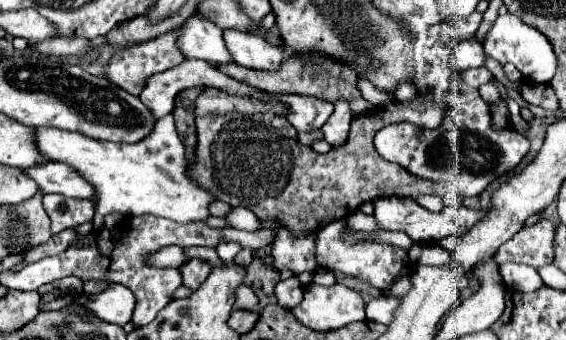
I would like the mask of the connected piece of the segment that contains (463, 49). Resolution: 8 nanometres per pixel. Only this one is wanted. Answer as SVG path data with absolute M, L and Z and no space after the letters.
M466 39L466 41L458 43L450 65L460 73L470 67L482 67L484 59L486 59L486 53L482 49L482 43L478 43L476 39Z

